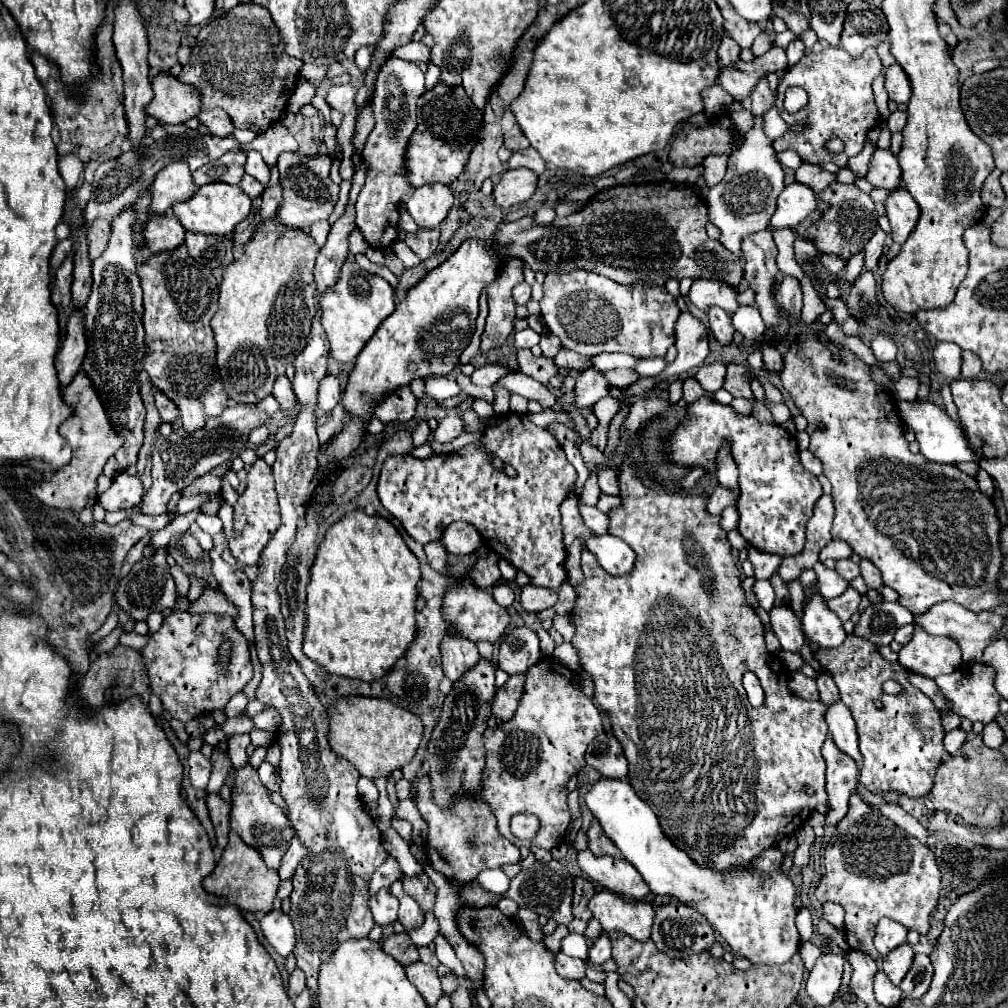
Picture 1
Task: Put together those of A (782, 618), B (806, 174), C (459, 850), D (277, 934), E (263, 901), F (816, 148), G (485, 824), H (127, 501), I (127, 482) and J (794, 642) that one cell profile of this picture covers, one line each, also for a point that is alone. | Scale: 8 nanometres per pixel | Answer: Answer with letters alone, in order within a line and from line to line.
A J
B
C G
D
E
F
H I

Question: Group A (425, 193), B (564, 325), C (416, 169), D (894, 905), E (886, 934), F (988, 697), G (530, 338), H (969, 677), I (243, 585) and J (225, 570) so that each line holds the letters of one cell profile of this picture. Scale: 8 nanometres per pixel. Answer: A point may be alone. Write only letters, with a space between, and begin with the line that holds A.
A
B
C
D
E
F H
G
I J

